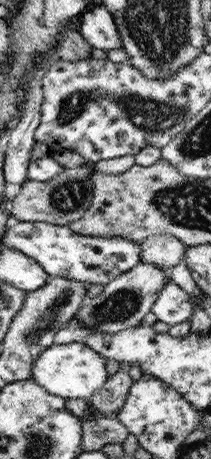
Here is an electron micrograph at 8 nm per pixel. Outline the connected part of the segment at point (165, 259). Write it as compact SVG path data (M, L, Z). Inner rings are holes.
M152 235L141 244L141 261L170 271L184 257L187 246L171 235Z

